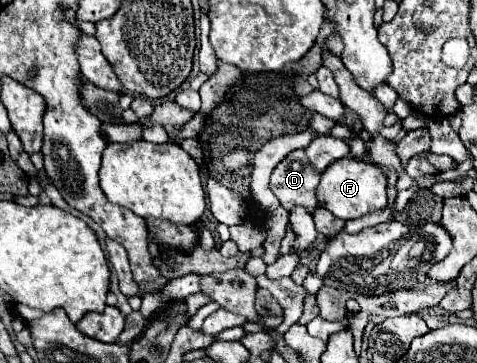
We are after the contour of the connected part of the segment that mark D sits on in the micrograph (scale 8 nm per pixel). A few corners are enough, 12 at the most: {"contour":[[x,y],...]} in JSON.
{"contour":[[293,150],[273,170],[271,190],[285,210],[317,206],[323,172],[305,150]]}

